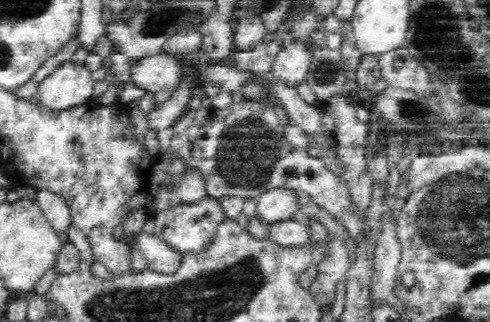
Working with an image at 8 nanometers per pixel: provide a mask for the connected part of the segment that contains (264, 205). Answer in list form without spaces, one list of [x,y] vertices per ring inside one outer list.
[[[284,187],[260,192],[256,199],[253,216],[267,224],[290,218],[300,208],[297,196]]]

